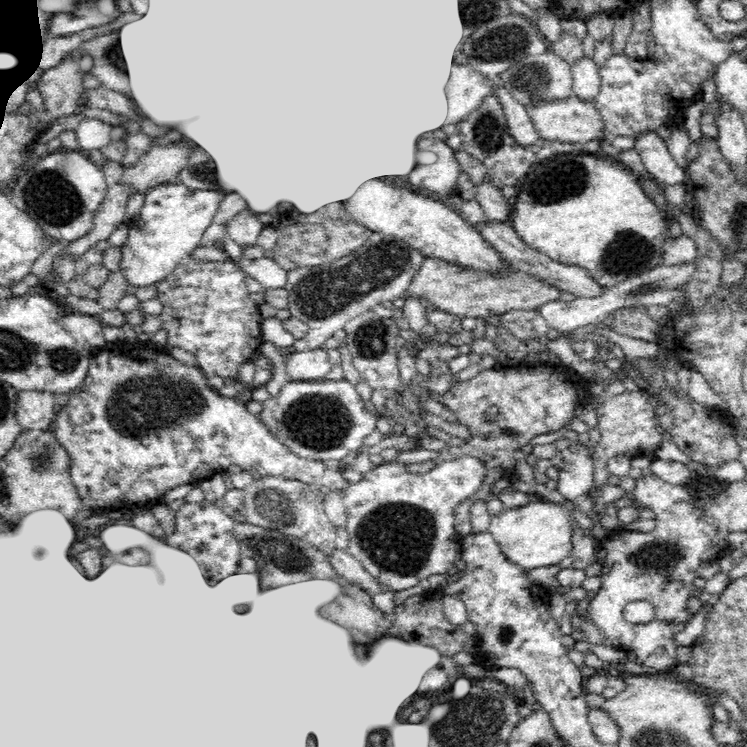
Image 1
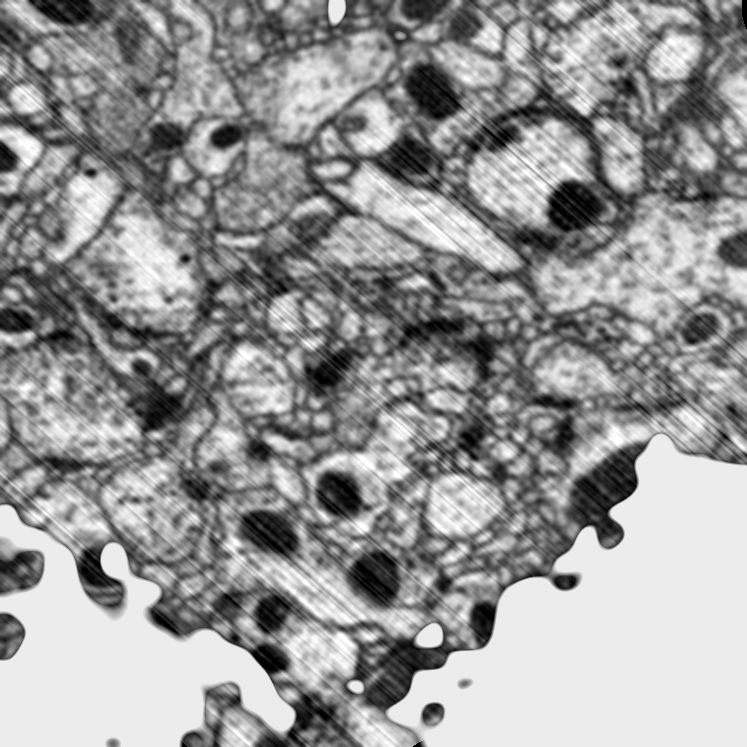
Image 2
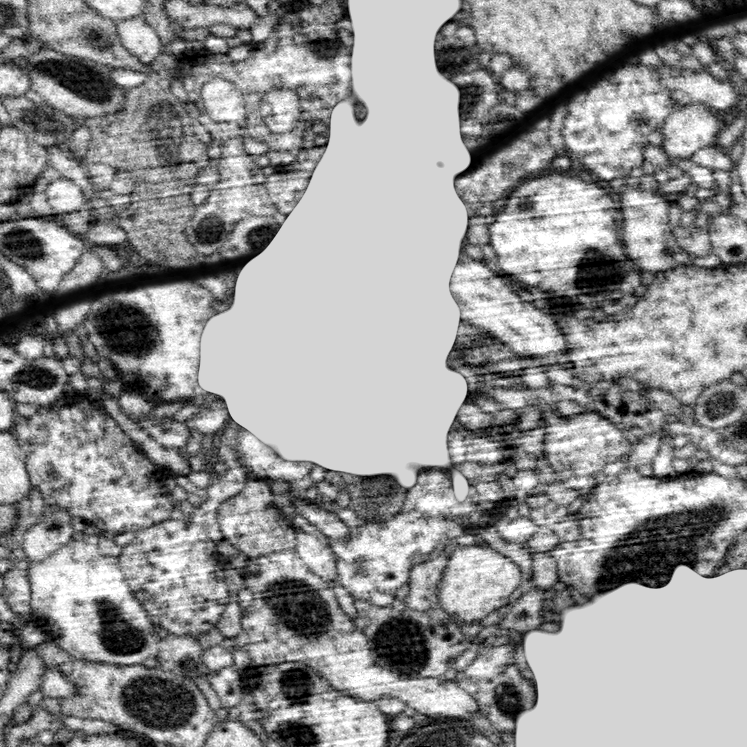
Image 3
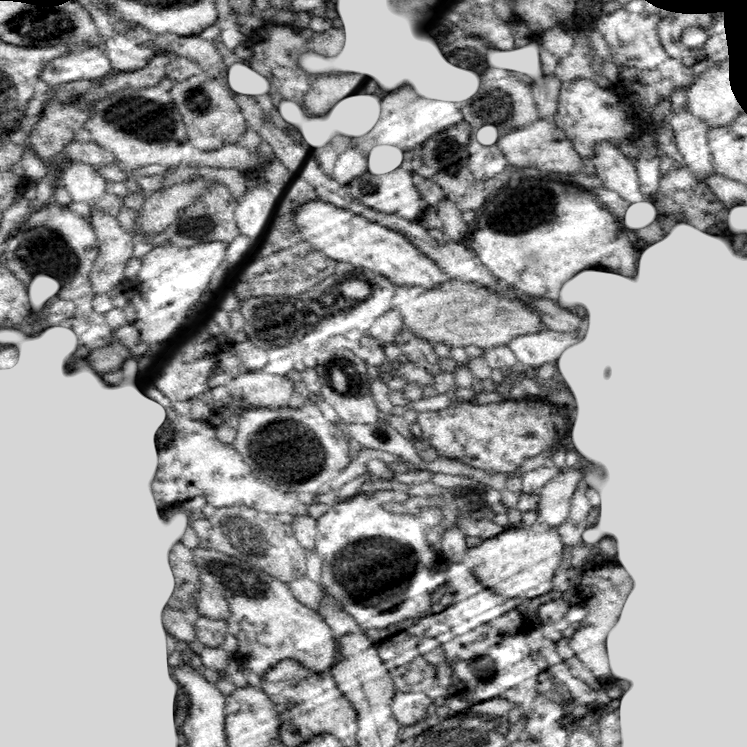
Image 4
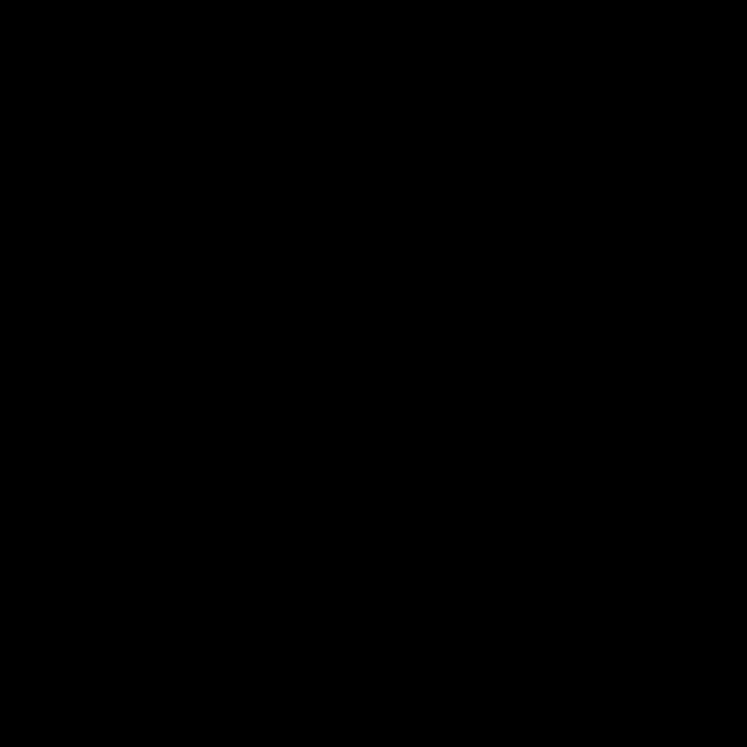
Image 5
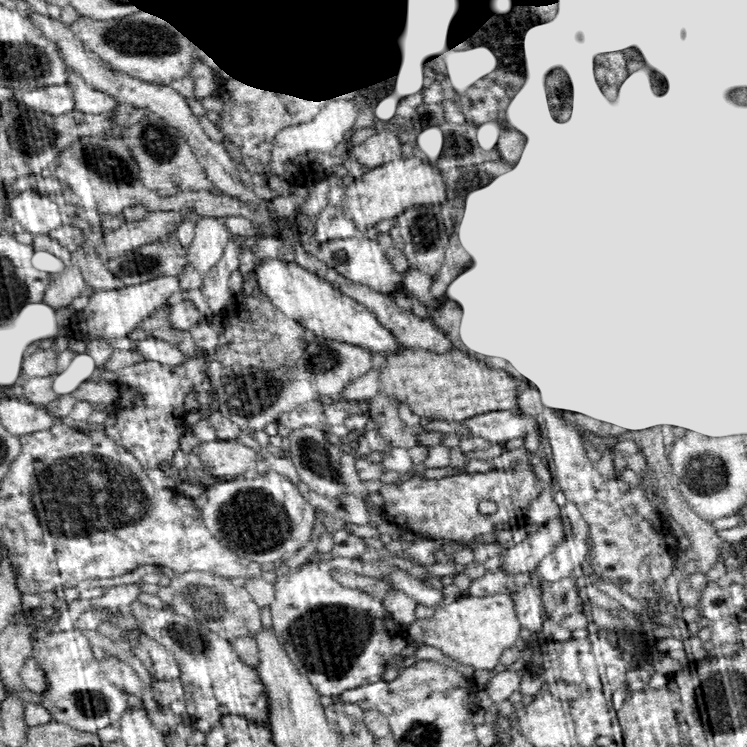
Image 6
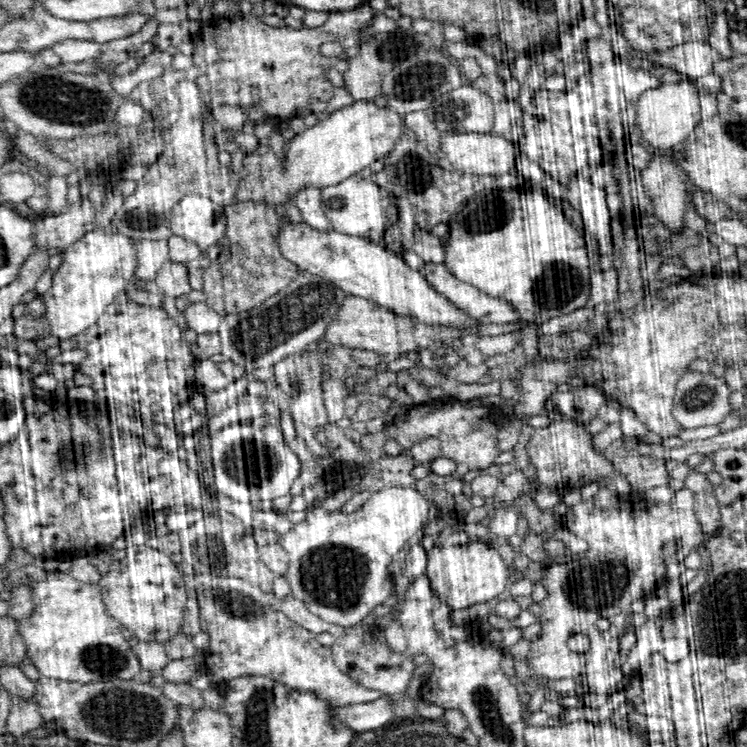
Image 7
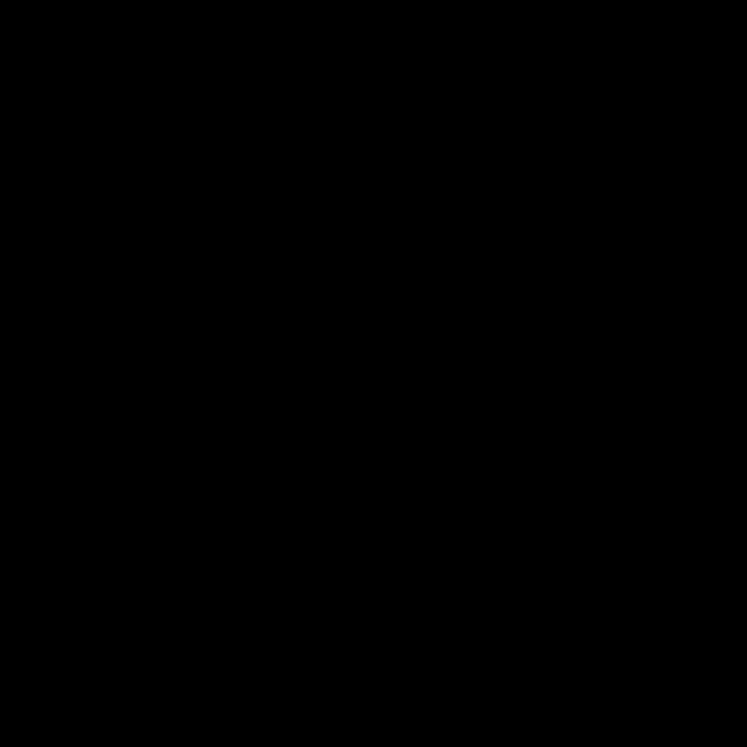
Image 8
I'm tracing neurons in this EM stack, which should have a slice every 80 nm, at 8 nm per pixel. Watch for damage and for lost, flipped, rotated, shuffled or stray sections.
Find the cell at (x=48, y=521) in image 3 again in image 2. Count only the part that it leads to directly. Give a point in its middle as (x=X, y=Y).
(x=19, y=490)

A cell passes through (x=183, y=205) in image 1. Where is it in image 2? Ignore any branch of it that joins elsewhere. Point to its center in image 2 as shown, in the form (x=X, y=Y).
(x=88, y=197)

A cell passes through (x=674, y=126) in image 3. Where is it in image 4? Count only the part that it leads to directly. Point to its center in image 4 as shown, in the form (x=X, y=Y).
(x=717, y=97)

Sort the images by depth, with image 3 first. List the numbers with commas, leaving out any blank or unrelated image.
3, 2, 7, 1, 4, 6

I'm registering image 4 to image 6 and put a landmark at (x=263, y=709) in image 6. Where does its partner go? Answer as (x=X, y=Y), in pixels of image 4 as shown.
(x=316, y=645)

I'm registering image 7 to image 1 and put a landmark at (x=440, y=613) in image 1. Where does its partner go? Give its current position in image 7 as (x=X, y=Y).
(x=381, y=650)

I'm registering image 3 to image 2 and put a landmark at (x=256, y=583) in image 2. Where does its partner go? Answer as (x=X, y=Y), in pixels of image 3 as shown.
(x=280, y=652)

